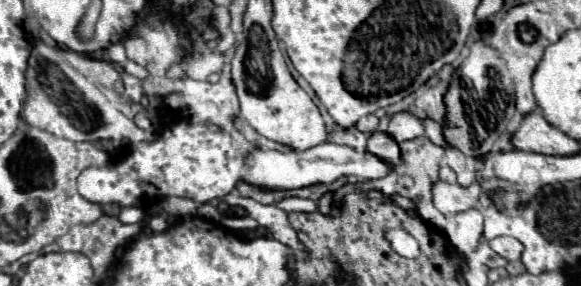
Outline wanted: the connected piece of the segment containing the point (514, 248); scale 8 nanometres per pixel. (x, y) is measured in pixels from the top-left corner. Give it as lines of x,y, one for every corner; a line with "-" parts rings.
494,238
490,242
490,246
492,246
492,250
496,254
500,254
502,258
506,258
508,262
510,260
520,260
520,254
524,250
522,242
518,242
516,238

